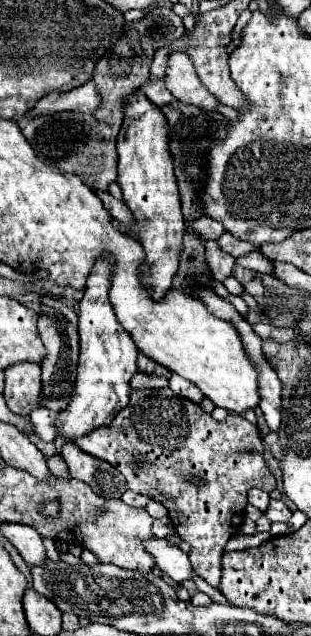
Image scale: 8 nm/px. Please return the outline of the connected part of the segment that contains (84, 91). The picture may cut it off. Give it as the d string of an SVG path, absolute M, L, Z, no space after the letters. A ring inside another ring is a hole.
M89 80L87 84L69 90L69 92L53 92L47 94L45 98L41 98L37 102L37 106L29 112L29 116L39 116L39 114L53 114L53 112L63 112L63 110L71 110L71 112L95 112L101 106L101 96L95 90L93 80Z

